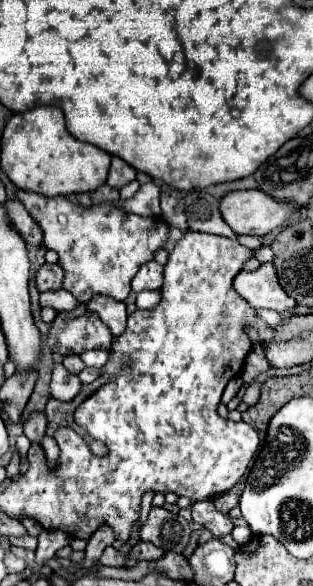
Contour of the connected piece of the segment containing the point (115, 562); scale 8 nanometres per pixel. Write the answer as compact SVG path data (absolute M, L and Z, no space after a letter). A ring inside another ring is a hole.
M108 546L100 558L100 564L104 566L122 566L126 560L126 554L122 554L120 550L116 550L114 546Z

